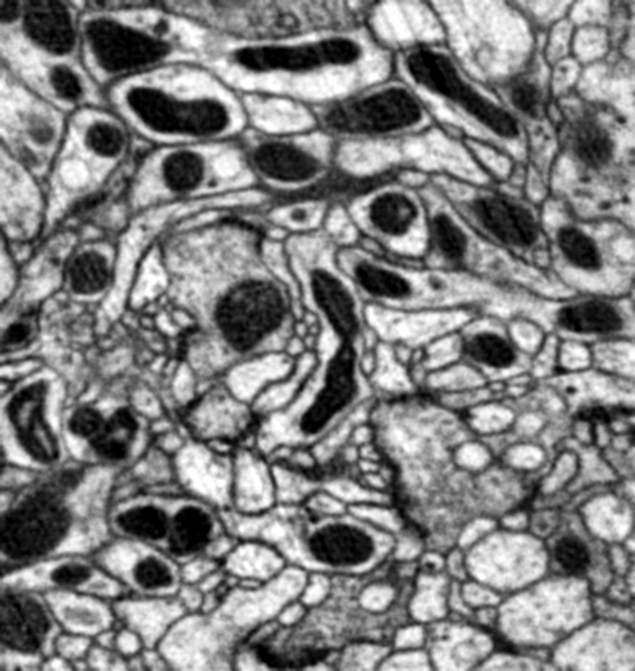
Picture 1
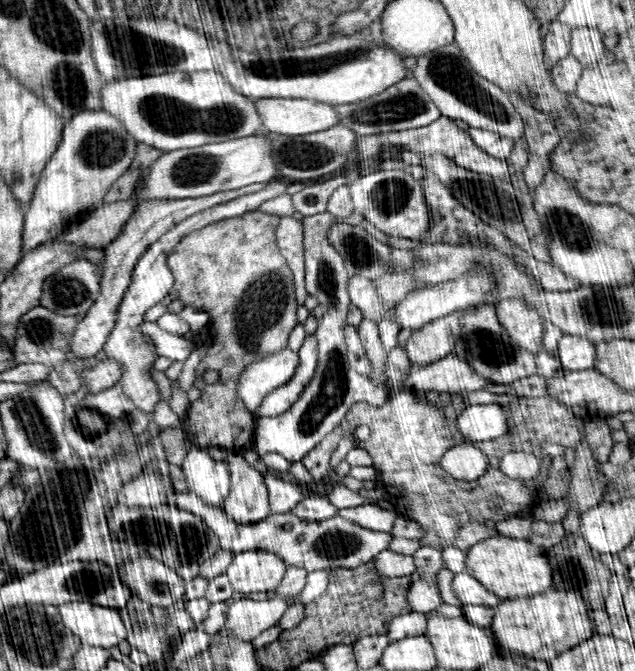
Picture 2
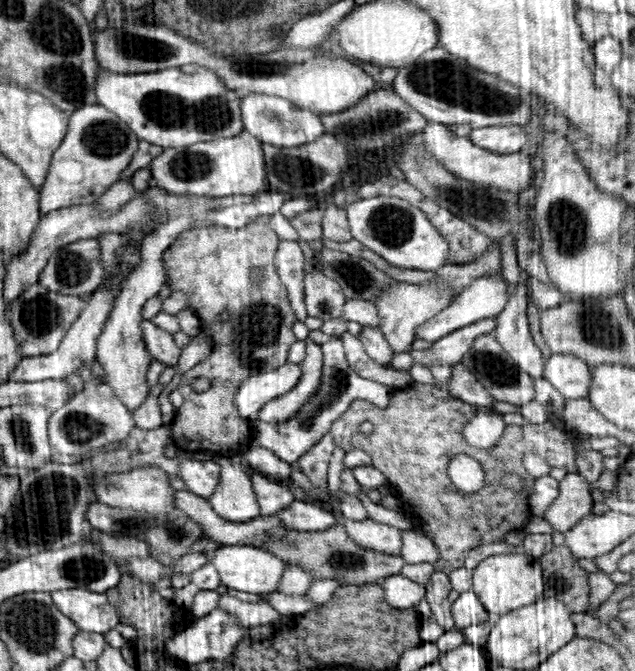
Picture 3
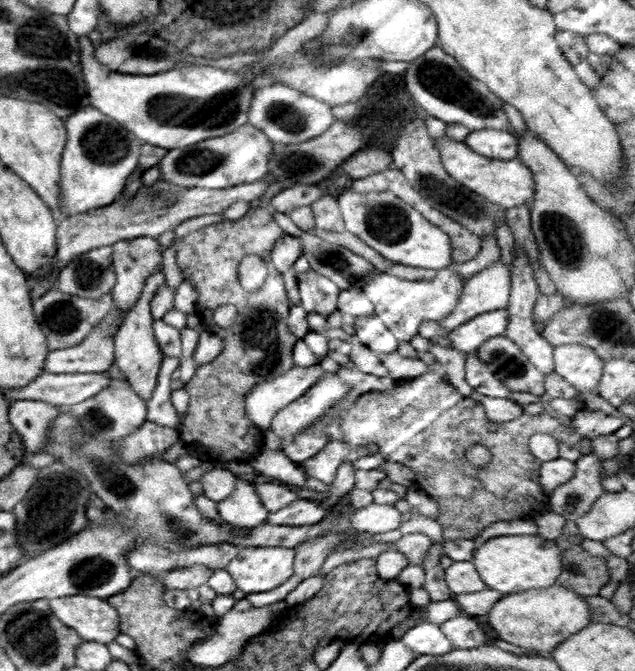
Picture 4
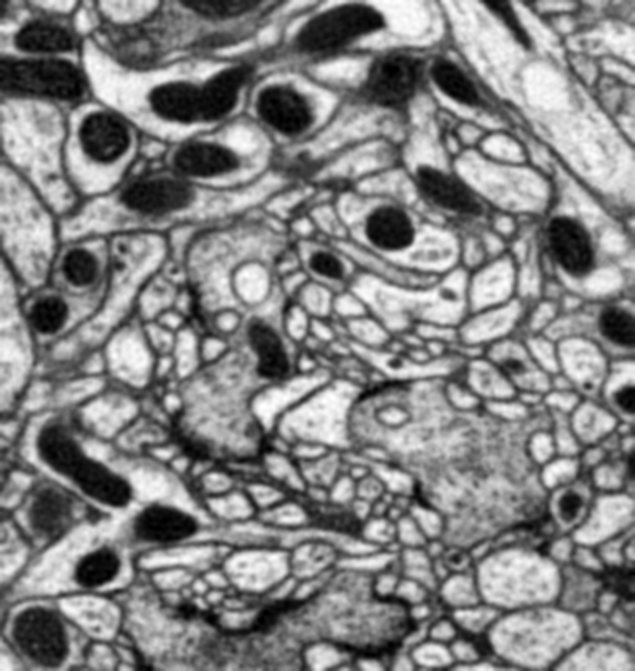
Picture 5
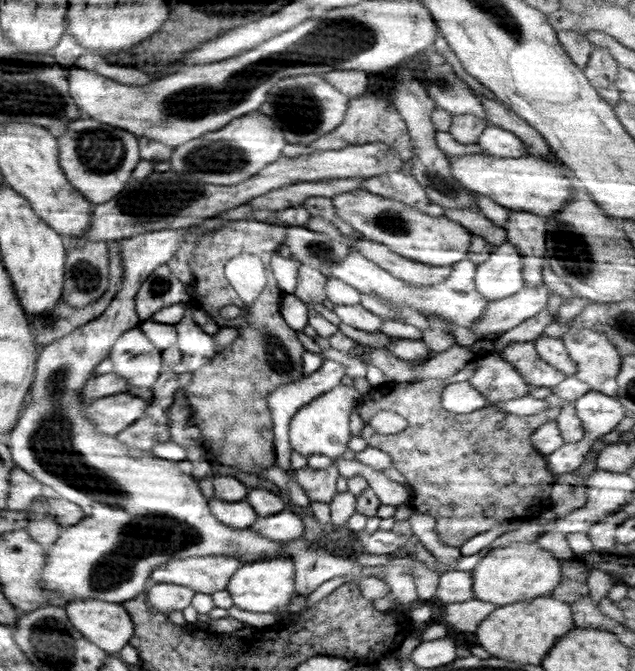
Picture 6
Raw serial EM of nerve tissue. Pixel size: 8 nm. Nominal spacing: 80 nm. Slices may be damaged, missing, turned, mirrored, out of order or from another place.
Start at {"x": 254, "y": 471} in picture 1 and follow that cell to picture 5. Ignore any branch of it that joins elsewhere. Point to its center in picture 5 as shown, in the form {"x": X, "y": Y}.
{"x": 235, "y": 506}

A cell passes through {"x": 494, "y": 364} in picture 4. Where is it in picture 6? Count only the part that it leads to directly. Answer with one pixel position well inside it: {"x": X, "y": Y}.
{"x": 522, "y": 356}

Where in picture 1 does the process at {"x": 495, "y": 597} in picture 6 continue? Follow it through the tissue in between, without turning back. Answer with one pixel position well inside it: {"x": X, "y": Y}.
{"x": 506, "y": 562}

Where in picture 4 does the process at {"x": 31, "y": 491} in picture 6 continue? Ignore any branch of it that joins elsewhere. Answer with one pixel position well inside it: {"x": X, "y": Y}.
{"x": 8, "y": 494}

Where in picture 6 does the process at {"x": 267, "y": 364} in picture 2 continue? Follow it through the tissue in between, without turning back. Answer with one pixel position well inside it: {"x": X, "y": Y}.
{"x": 282, "y": 404}

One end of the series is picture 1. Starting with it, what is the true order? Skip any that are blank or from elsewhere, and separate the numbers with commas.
1, 2, 3, 4, 5, 6

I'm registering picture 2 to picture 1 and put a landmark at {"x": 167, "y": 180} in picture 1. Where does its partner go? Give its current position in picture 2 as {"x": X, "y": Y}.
{"x": 174, "y": 182}

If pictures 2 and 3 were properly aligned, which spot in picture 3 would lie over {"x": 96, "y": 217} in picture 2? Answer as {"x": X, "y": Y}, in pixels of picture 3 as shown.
{"x": 105, "y": 195}

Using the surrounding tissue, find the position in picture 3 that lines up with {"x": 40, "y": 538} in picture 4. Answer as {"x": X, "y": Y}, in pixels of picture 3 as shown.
{"x": 37, "y": 536}

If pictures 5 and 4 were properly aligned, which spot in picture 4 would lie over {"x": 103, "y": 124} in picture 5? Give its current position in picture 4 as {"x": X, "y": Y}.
{"x": 104, "y": 132}

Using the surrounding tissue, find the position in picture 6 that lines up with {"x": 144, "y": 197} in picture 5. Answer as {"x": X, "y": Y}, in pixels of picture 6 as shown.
{"x": 143, "y": 202}

